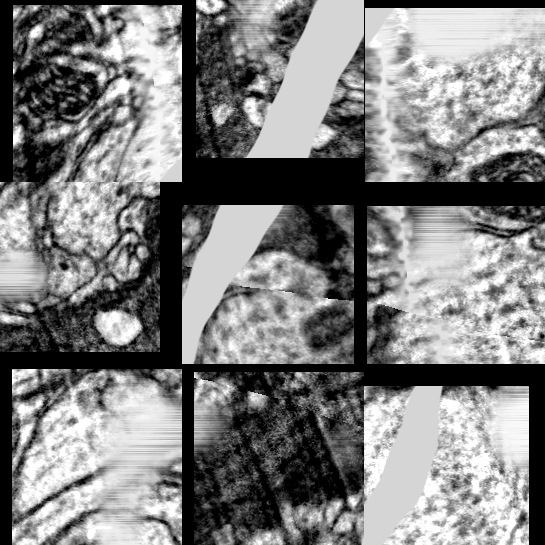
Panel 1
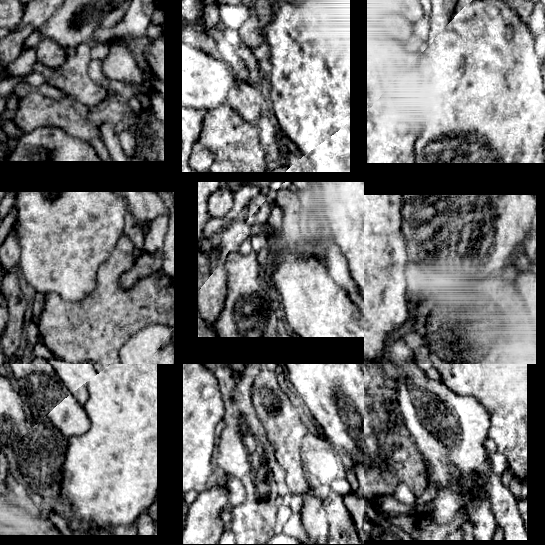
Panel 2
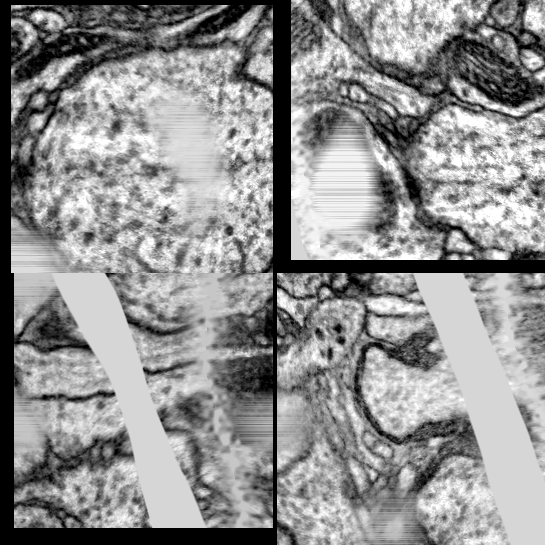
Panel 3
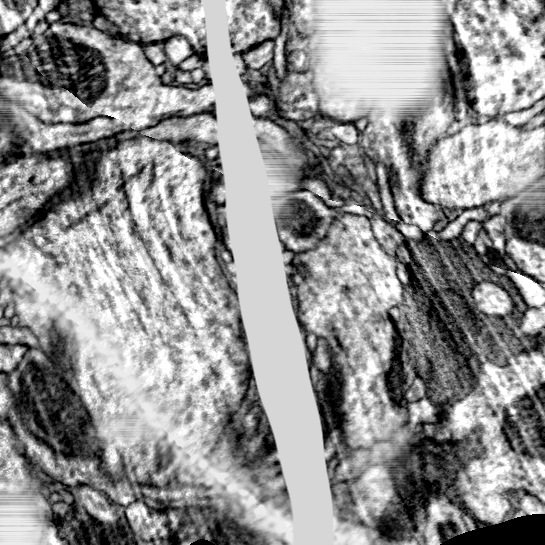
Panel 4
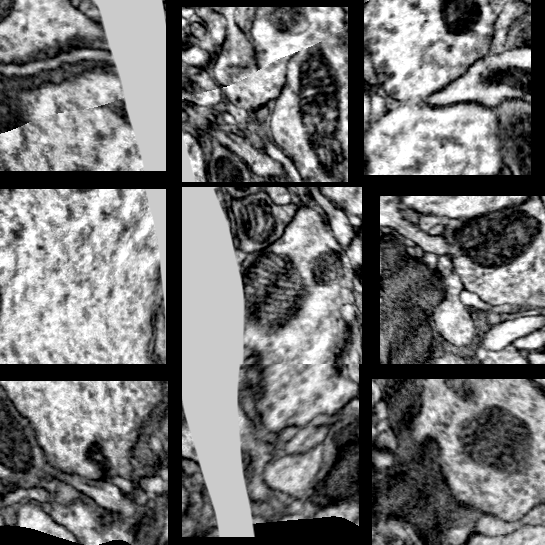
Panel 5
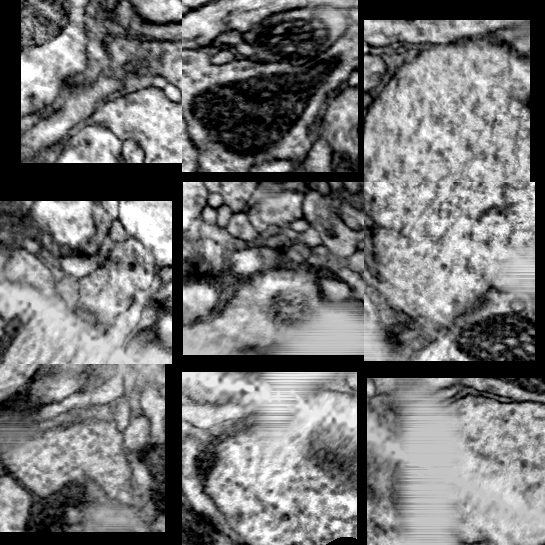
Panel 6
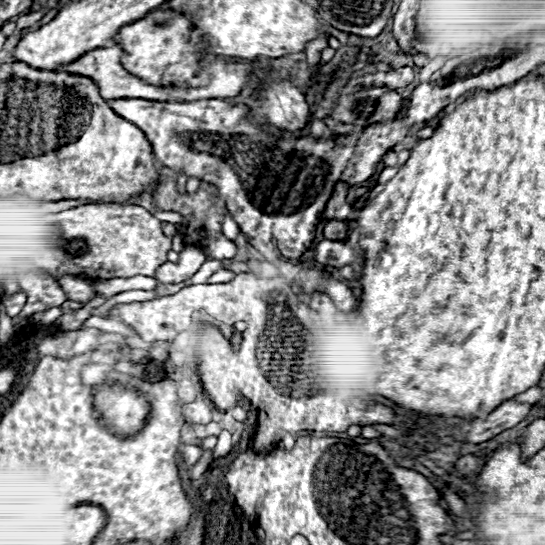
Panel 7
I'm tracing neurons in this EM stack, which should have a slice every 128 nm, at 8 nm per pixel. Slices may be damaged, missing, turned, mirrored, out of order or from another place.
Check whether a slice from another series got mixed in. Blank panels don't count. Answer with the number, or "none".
2

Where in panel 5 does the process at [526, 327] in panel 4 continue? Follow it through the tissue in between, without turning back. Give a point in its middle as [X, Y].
[501, 334]

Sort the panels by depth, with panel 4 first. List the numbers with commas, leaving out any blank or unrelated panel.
4, 5, 7, 3, 6, 1

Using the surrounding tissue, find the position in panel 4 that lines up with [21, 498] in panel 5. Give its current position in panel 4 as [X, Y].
[92, 491]

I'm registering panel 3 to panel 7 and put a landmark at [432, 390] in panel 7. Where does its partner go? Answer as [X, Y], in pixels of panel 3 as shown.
[386, 54]

